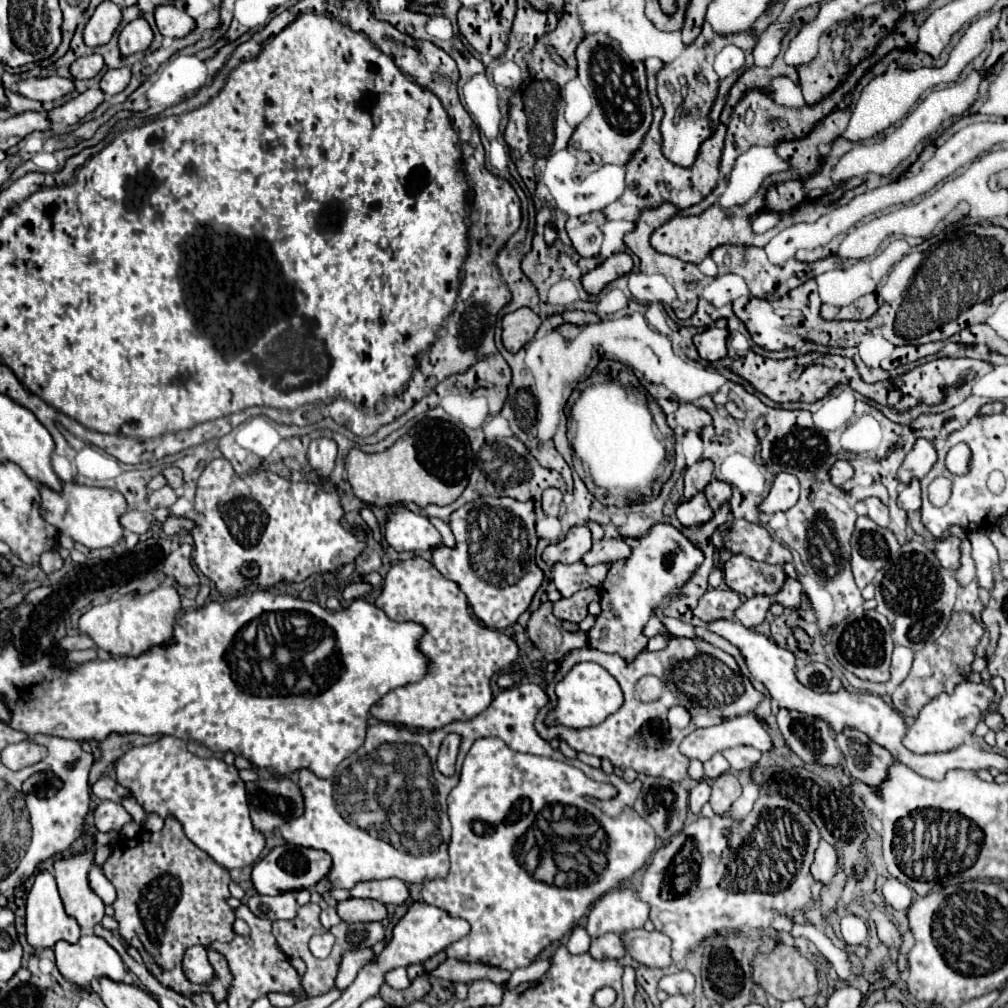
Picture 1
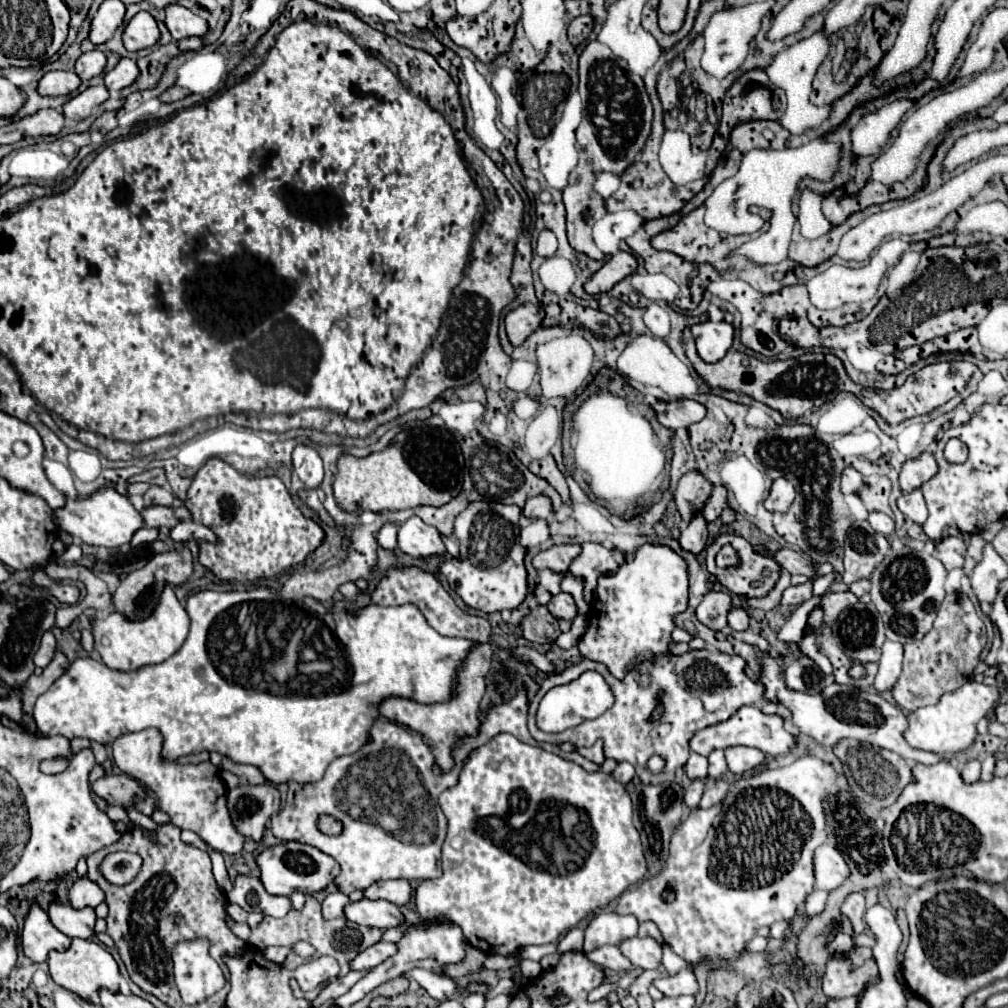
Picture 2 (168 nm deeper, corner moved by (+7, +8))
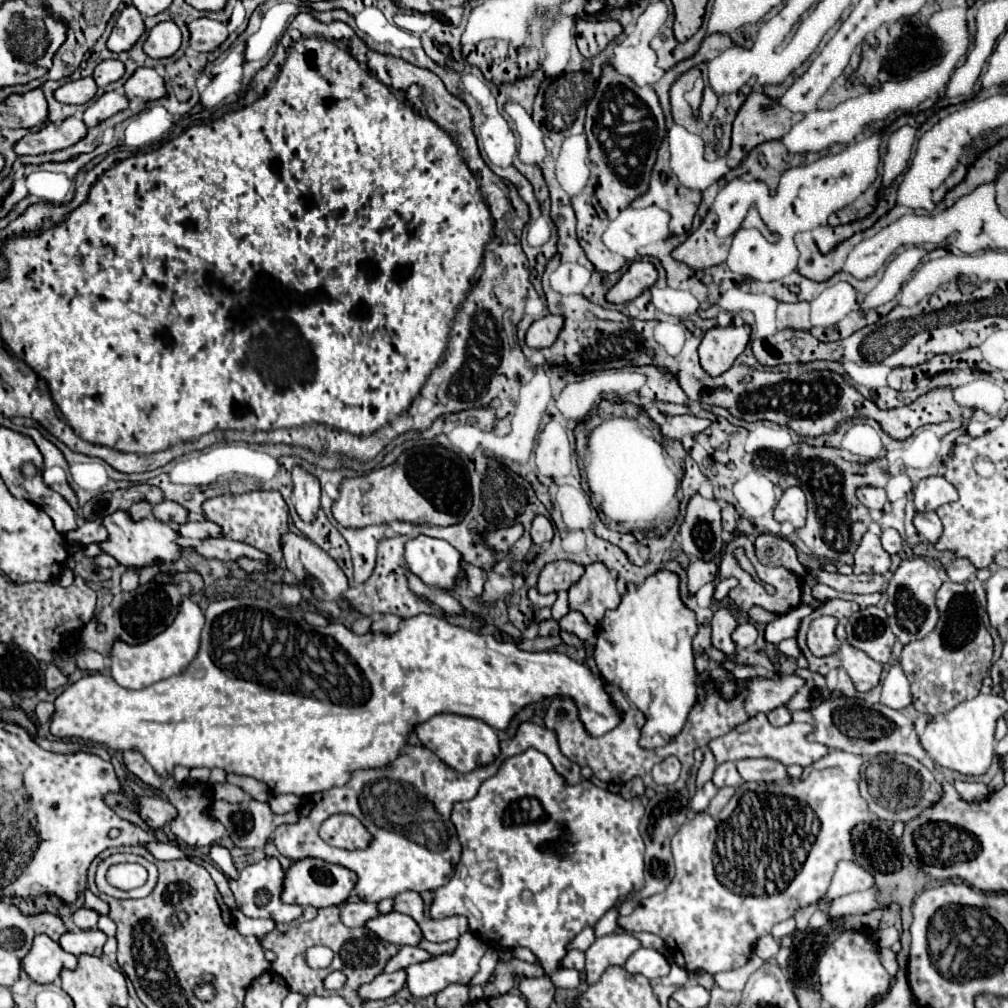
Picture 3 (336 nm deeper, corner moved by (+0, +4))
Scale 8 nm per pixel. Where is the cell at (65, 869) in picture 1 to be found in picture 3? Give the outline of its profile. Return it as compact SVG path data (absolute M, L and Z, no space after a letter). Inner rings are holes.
M90 929L90 931L72 931L72 933L66 933L60 937L60 947L76 957L80 955L96 955L100 957L102 955L102 947L106 943L106 935L98 929Z

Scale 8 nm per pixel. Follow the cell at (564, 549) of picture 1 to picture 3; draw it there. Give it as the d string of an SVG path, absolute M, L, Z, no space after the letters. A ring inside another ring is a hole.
M554 561L548 563L538 579L536 589L546 595L546 593L558 593L558 591L568 591L578 579L582 577L584 567L574 563L574 561Z

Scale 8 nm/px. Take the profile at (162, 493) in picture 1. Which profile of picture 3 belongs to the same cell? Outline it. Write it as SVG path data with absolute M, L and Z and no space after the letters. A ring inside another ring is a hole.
M162 501L152 511L154 511L154 517L158 521L164 521L164 523L182 525L182 523L188 521L188 511L182 505L174 503L174 501Z

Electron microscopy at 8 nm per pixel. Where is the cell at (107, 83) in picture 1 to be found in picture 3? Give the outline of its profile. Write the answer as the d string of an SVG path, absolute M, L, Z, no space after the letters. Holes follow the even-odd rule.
M140 67L124 85L124 93L130 101L156 101L166 97L164 79L148 67Z

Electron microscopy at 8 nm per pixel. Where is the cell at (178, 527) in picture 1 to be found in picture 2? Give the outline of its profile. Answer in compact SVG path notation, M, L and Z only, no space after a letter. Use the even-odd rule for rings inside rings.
M185 521L185 523L177 523L177 527L171 529L171 539L181 543L181 541L217 541L217 537L213 535L213 531L201 523L195 521Z

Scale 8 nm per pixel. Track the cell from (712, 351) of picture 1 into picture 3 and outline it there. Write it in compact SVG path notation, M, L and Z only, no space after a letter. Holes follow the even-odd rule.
M712 327L706 331L698 353L700 353L700 365L704 371L712 377L722 375L732 367L738 355L746 349L750 341L750 327Z

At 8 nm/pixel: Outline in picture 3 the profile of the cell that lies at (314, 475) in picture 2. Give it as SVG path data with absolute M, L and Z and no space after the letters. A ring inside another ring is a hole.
M294 467L292 479L294 479L292 499L294 499L296 513L304 523L310 523L314 521L320 509L320 483L316 477L312 477L300 467Z

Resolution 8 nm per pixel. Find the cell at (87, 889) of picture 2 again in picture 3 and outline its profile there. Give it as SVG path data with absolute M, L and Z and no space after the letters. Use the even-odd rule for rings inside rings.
M78 909L74 915L72 915L74 923L78 929L94 929L96 923L98 923L98 913L96 911L90 911L90 909Z

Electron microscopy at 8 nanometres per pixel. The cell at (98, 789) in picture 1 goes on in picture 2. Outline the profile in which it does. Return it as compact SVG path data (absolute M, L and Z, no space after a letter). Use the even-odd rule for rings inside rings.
M103 775L101 779L97 779L91 789L103 797L107 803L111 805L121 805L121 807L129 807L133 805L133 797L135 795L143 795L141 785L127 777L127 775Z

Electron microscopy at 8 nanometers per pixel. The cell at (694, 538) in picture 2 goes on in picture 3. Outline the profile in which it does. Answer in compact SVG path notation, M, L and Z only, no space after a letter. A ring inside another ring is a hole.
M694 559L688 567L688 593L696 595L698 589L706 583L714 583L718 579L718 567L712 561Z

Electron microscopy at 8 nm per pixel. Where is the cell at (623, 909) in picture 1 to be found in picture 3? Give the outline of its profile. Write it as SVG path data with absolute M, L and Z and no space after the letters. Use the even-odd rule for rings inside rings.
M610 933L598 937L586 951L586 981L594 985L600 981L600 975L612 965L624 965L626 959L640 947L640 941L630 935Z

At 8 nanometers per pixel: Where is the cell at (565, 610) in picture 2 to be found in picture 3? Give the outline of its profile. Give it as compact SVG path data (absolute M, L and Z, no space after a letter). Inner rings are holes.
M570 611L568 615L564 615L560 619L560 627L562 627L562 631L568 631L568 633L576 635L578 639L582 639L588 645L596 643L596 627L592 627L584 619L584 615L580 615L578 611Z

